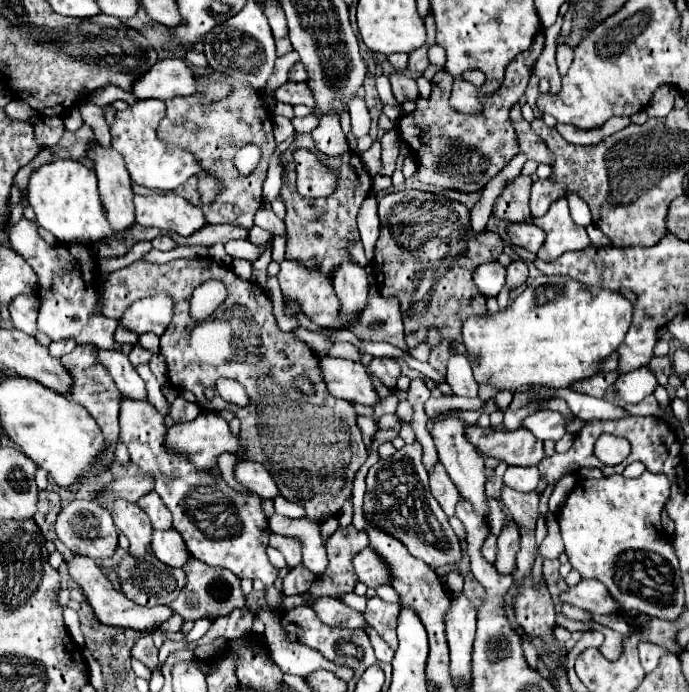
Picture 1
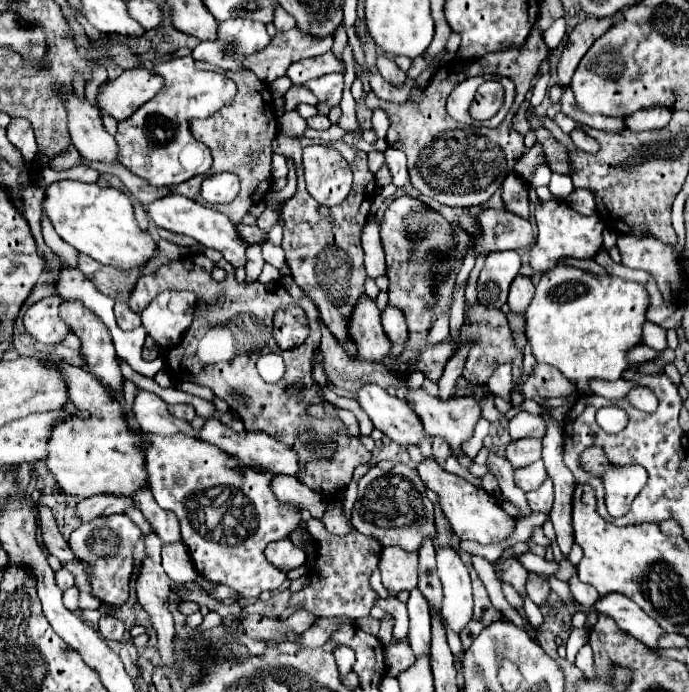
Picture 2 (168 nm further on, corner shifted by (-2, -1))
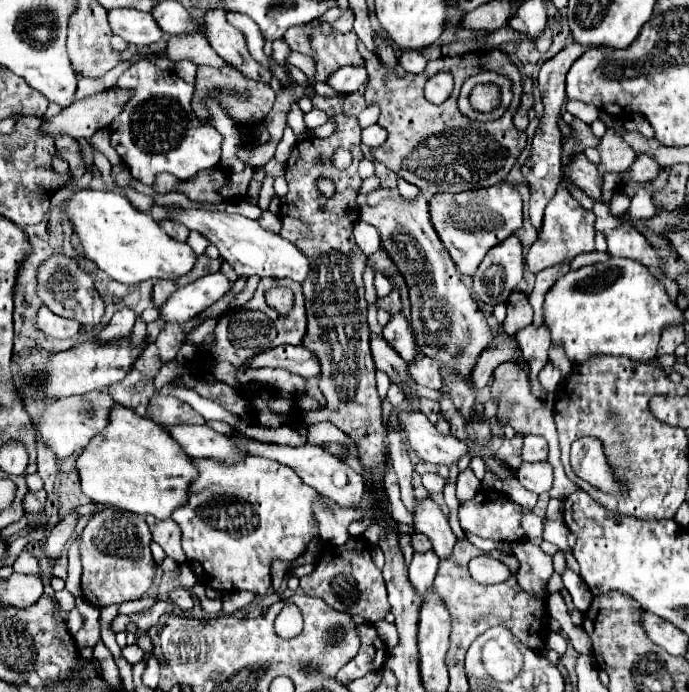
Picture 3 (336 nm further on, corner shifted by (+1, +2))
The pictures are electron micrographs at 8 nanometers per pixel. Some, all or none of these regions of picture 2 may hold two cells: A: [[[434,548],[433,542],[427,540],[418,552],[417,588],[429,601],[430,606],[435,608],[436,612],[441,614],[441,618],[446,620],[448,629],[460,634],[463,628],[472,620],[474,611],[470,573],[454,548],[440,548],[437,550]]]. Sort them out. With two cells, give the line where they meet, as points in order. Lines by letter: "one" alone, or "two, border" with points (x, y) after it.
A: two, border (436, 550), (434, 559), (436, 574), (441, 584), (441, 613)

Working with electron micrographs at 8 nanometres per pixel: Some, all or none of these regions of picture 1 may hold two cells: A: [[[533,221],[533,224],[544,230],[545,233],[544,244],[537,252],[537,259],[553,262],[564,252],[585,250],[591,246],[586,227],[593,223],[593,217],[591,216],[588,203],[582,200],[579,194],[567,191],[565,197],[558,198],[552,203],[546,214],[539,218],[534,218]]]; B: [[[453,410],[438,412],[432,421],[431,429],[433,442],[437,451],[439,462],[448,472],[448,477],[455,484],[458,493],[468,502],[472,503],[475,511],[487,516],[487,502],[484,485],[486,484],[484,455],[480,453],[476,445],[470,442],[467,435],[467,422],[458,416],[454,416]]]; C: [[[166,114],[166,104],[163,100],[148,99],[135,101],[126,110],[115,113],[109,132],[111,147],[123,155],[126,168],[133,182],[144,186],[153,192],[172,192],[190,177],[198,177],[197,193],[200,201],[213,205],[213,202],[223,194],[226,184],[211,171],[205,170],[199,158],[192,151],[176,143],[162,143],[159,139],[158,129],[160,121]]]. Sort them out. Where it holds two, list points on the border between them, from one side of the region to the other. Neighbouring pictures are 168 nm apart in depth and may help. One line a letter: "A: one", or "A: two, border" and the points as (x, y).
A: two, border (565, 197), (571, 218), (576, 223), (585, 227)
B: one
C: one

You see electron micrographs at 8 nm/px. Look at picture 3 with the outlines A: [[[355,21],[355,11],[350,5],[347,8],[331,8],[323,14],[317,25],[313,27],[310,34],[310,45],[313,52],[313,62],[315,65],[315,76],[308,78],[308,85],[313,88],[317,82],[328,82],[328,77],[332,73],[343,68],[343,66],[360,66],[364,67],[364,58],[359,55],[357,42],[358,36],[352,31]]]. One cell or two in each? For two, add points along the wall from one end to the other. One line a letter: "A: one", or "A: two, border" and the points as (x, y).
A: two, border (319, 20), (324, 20), (336, 30), (351, 31)

